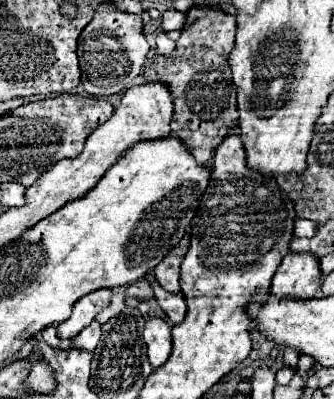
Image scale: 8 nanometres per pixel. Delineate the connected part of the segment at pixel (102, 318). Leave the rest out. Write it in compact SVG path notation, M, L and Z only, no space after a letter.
M114 293L112 299L110 299L110 305L108 305L106 309L102 309L96 319L98 319L100 323L106 323L108 319L112 319L114 315L118 315L118 313L124 309L124 303L126 303L126 295L124 295L124 293Z

